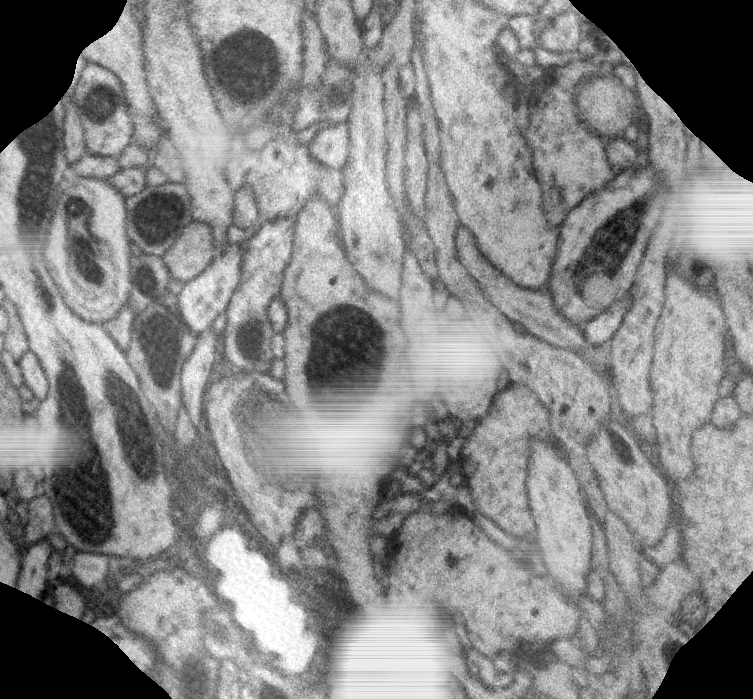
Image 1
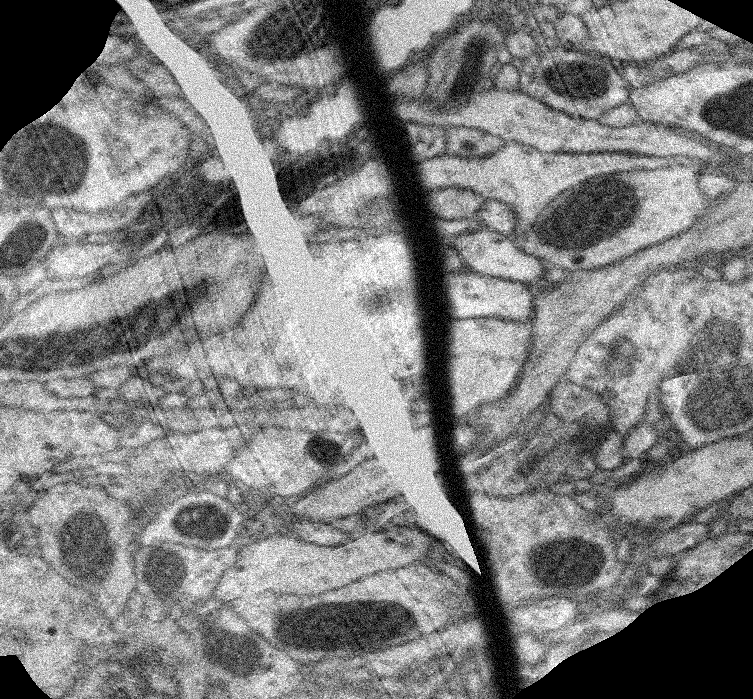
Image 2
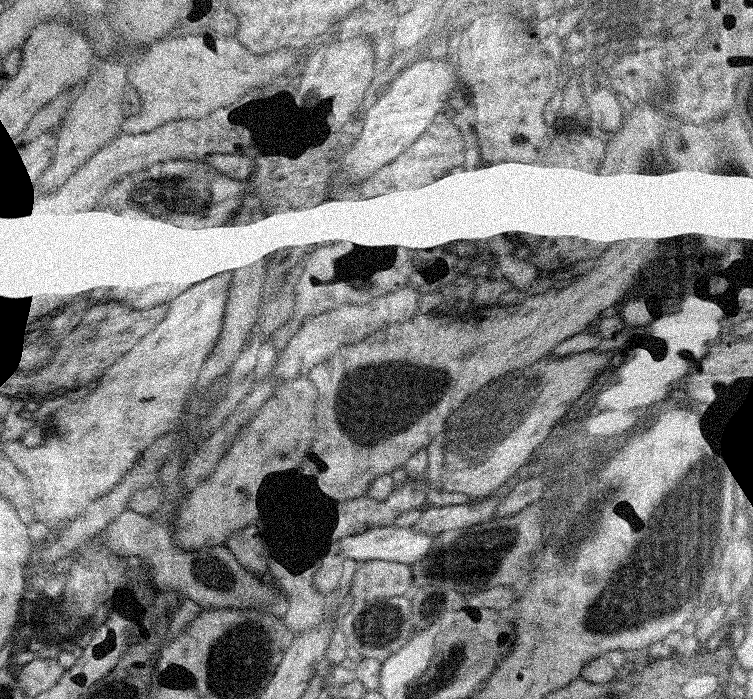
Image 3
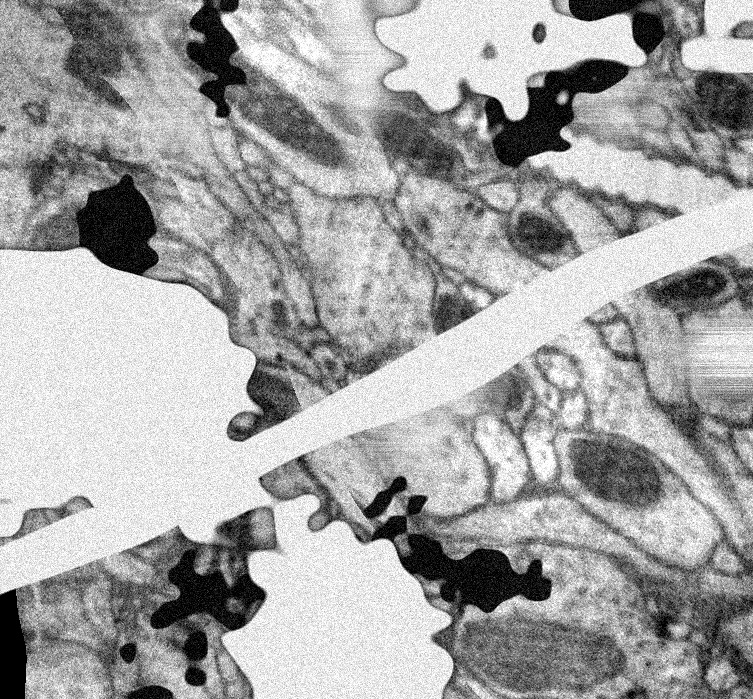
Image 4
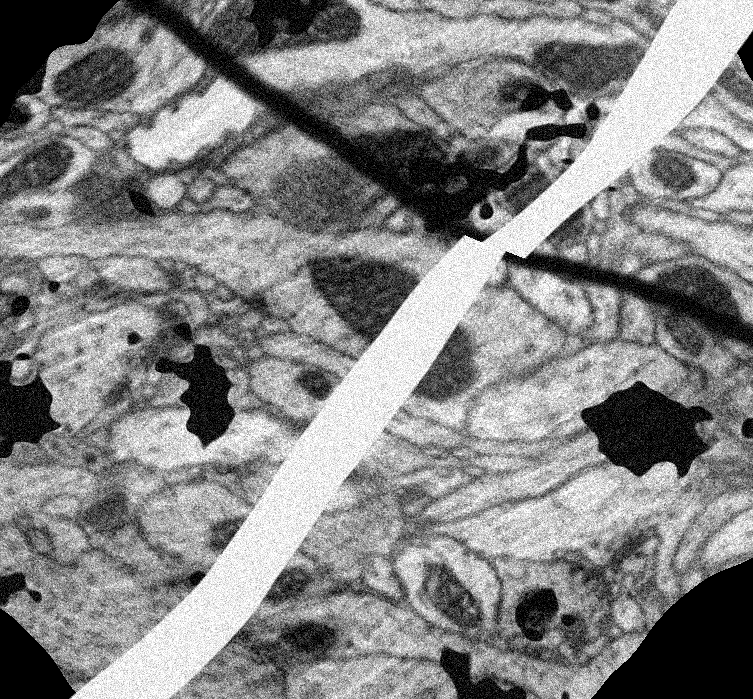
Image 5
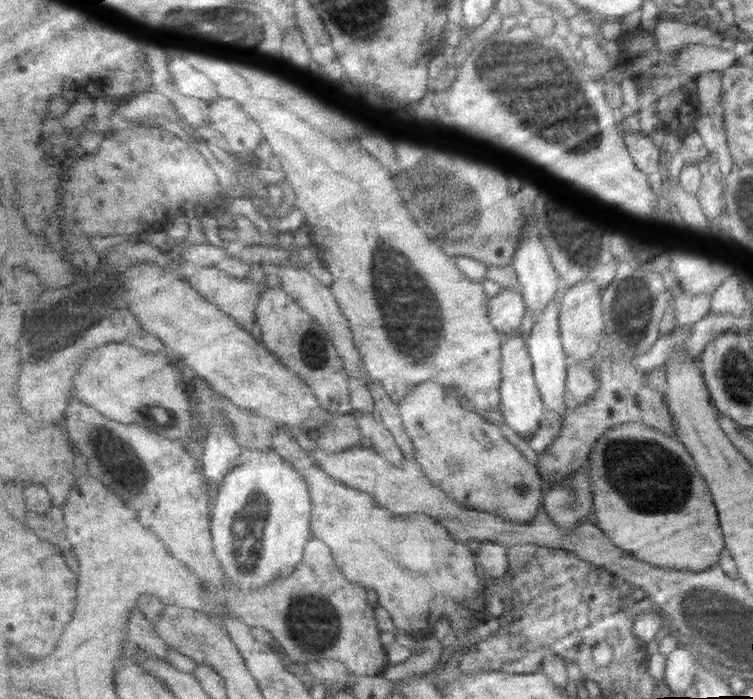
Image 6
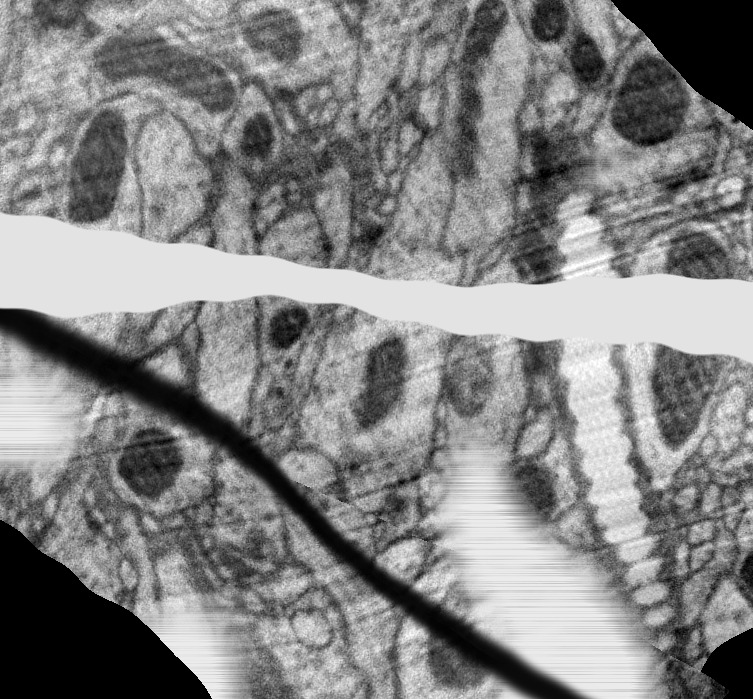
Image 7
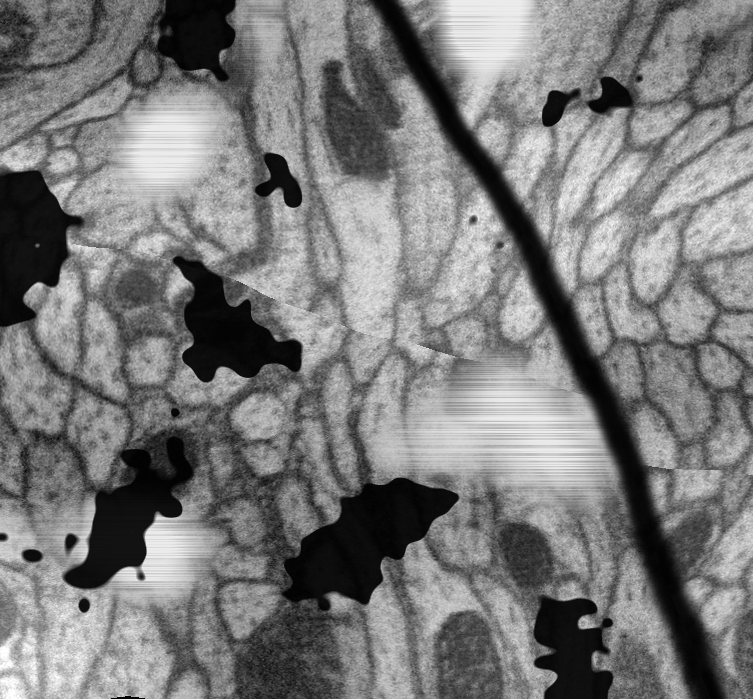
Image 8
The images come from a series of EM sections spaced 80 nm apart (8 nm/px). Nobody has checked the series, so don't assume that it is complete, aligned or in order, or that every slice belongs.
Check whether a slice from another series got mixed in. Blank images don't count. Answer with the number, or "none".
8

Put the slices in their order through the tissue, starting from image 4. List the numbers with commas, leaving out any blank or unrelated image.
4, 2, 7, 6, 5, 3, 1

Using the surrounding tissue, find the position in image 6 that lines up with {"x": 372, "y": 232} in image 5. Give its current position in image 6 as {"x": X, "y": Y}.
{"x": 439, "y": 255}

